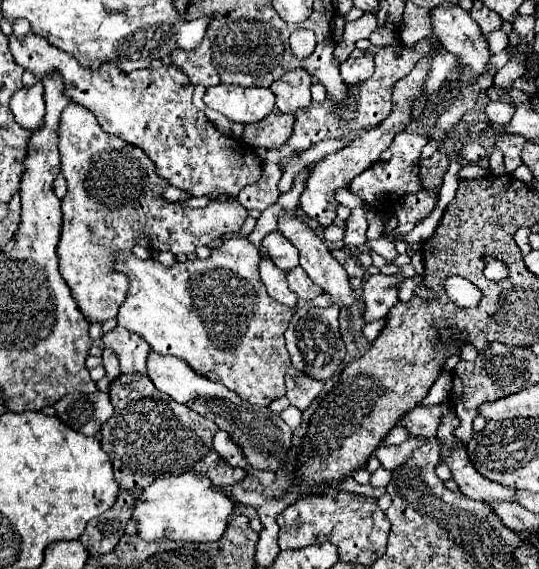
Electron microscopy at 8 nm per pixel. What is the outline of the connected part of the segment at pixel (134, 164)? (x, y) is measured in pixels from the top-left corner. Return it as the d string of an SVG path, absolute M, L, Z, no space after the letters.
M69 103L67 109L63 111L59 127L59 151L61 151L61 173L67 179L67 195L61 201L63 227L57 245L59 269L61 277L71 289L71 295L79 311L85 315L89 323L105 323L107 319L115 319L121 303L125 301L129 281L123 273L113 271L115 263L113 253L117 251L131 253L133 245L143 245L145 249L151 251L189 255L195 253L195 249L201 245L211 245L223 233L237 233L243 221L247 219L247 209L237 199L229 199L223 203L211 201L203 209L191 209L181 203L165 201L161 193L169 183L155 173L153 161L149 161L139 147L133 147L123 139L101 131L95 115L85 107Z

